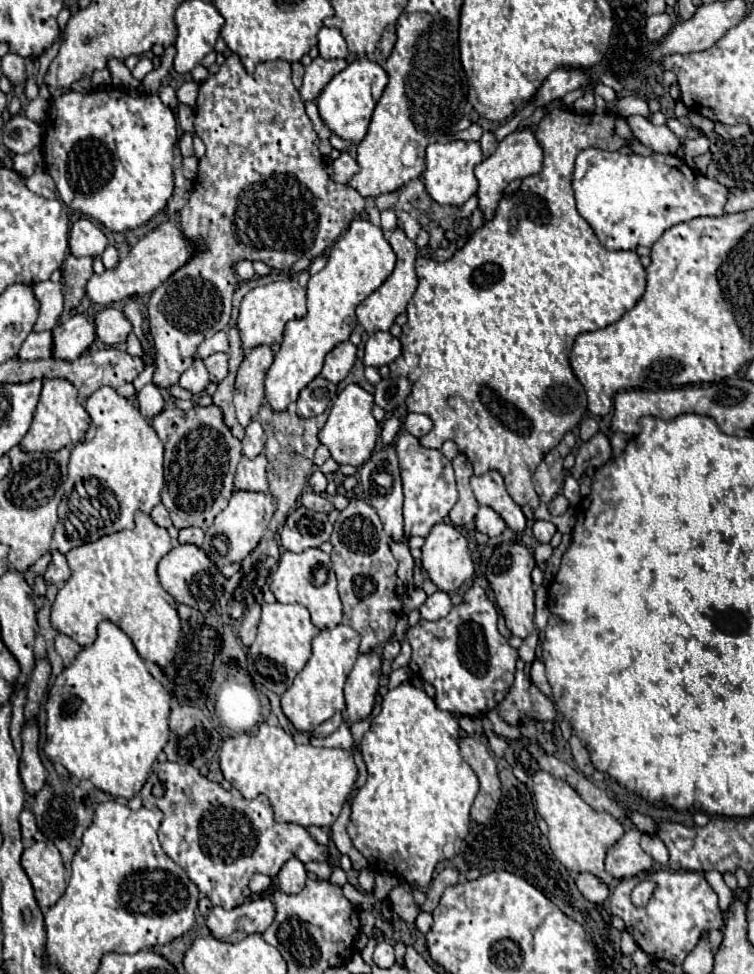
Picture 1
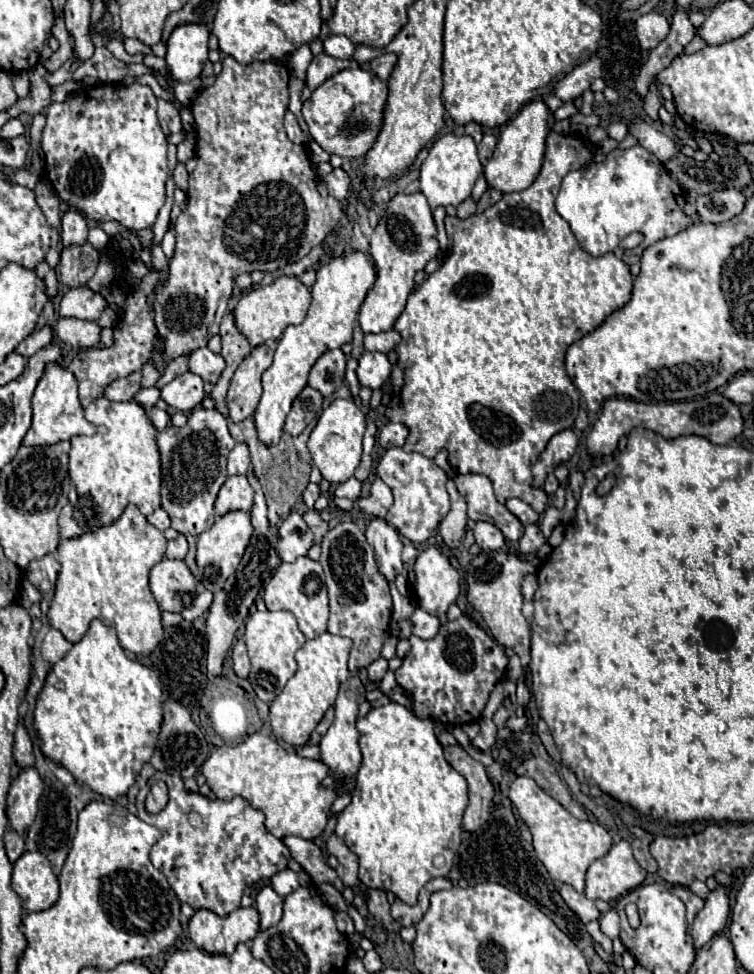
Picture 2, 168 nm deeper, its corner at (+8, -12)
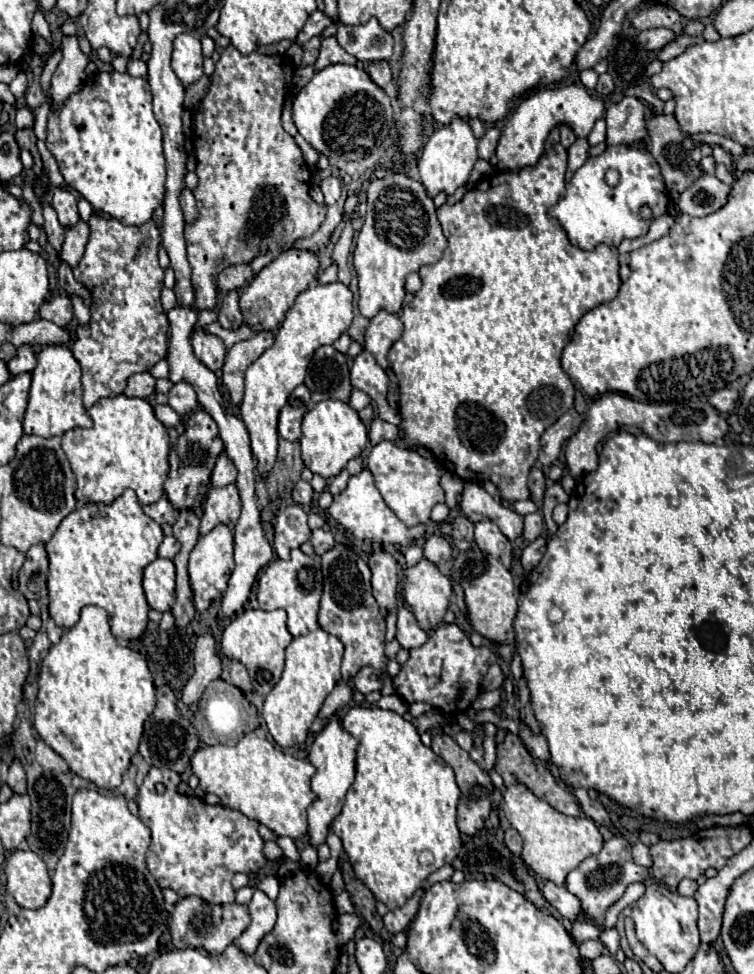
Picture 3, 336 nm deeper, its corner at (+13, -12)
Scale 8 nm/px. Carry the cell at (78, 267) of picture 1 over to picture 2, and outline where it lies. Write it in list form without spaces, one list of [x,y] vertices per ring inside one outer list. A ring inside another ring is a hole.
[[[89,242],[81,246],[63,248],[61,260],[57,266],[59,280],[67,288],[85,286],[93,278],[97,264],[99,264],[99,252]]]

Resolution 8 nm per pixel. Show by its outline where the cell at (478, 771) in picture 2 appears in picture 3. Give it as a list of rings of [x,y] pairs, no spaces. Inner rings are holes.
[[[436,734],[436,736],[432,738],[432,750],[434,750],[436,754],[440,754],[440,758],[442,758],[448,766],[452,766],[454,772],[456,772],[456,784],[458,784],[458,788],[460,788],[460,792],[462,792],[462,798],[460,798],[460,802],[458,802],[458,828],[460,828],[462,834],[472,836],[472,834],[476,834],[476,832],[484,826],[486,818],[490,816],[490,810],[492,810],[492,788],[494,788],[494,786],[492,786],[492,780],[490,780],[490,776],[468,756],[468,752],[462,750],[462,748],[454,742],[454,738],[450,738],[450,736],[446,736],[446,734]]]

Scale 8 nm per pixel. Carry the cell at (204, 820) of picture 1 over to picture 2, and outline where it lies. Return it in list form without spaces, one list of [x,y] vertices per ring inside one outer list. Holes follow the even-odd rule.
[[[155,772],[151,782],[155,782],[155,780],[165,780],[165,784],[169,788],[169,802],[159,814],[149,814],[145,810],[145,798],[149,792],[149,784],[147,784],[137,794],[137,802],[135,802],[137,810],[139,810],[137,816],[143,822],[153,824],[161,830],[161,840],[151,850],[151,862],[157,870],[161,870],[167,876],[169,886],[173,888],[175,896],[181,902],[187,902],[195,910],[207,908],[219,916],[227,916],[231,910],[237,910],[241,906],[243,890],[249,884],[255,884],[259,878],[271,878],[279,870],[287,868],[291,854],[289,854],[287,846],[265,828],[265,824],[263,824],[265,814],[261,810],[251,808],[243,798],[233,798],[231,802],[225,802],[225,800],[209,800],[207,796],[187,792],[183,788],[183,780],[175,778],[171,774]]]

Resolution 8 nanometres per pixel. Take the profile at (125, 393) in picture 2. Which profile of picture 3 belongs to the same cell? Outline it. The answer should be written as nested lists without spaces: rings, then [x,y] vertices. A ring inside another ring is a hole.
[[[140,372],[140,374],[132,374],[128,378],[128,384],[124,388],[124,394],[128,398],[148,398],[150,394],[154,394],[154,384],[156,380],[152,376],[148,376],[148,372]]]

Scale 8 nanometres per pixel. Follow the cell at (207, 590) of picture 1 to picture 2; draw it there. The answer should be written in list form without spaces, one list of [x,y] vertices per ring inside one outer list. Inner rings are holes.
[[[163,558],[149,574],[151,592],[161,610],[181,612],[197,596],[197,580],[183,560]]]

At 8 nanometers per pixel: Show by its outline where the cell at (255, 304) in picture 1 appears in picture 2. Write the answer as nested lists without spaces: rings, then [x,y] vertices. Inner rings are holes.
[[[279,276],[267,286],[247,292],[235,306],[237,328],[249,338],[251,346],[265,344],[267,340],[279,340],[289,324],[301,324],[309,308],[311,290],[297,276]]]

